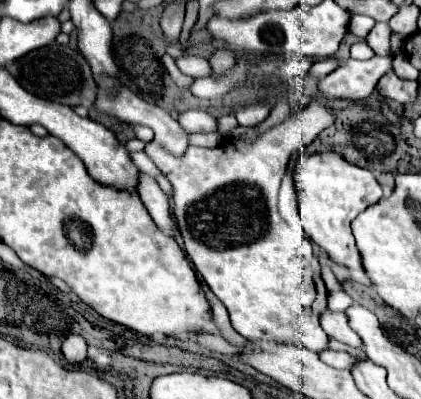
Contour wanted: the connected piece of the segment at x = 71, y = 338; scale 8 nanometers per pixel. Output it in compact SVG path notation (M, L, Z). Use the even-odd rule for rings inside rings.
M67 335L61 347L65 359L69 363L81 363L87 357L87 341L81 335Z

